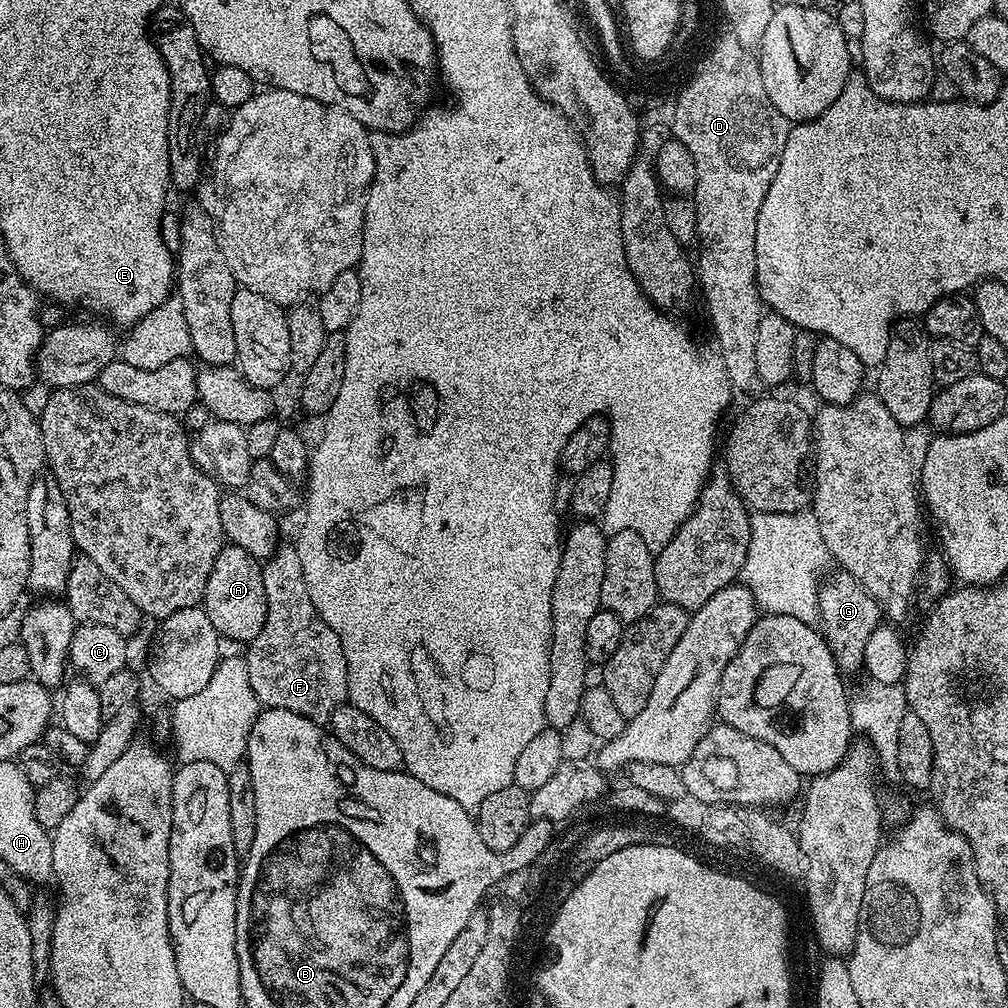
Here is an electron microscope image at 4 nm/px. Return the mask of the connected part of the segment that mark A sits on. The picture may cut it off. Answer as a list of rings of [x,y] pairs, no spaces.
[[[225,546],[221,548],[218,558],[214,562],[214,570],[210,570],[210,578],[206,582],[202,607],[210,621],[214,622],[214,629],[221,636],[231,640],[250,642],[258,638],[262,626],[266,622],[266,586],[262,586],[262,564],[255,560],[246,550]]]

